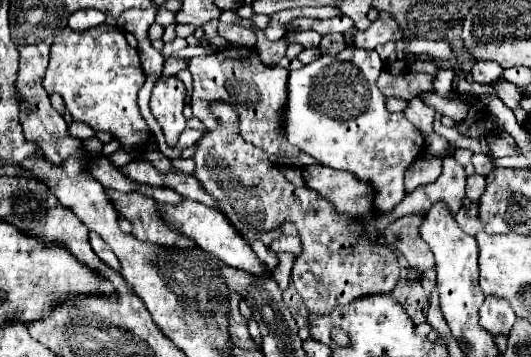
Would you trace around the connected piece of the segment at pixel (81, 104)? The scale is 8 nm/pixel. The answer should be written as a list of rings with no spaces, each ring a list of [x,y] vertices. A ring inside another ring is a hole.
[[[104,23],[82,33],[66,27],[56,35],[50,49],[50,65],[44,75],[44,89],[64,97],[66,109],[74,121],[82,121],[96,131],[108,131],[124,149],[132,149],[142,147],[150,137],[150,129],[136,103],[144,79],[137,48],[126,43],[118,27]]]

